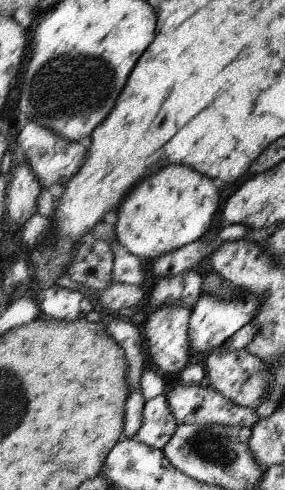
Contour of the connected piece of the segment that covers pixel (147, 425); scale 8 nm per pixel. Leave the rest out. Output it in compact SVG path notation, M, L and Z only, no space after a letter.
M164 394L145 402L142 418L134 438L152 448L163 449L179 426Z

